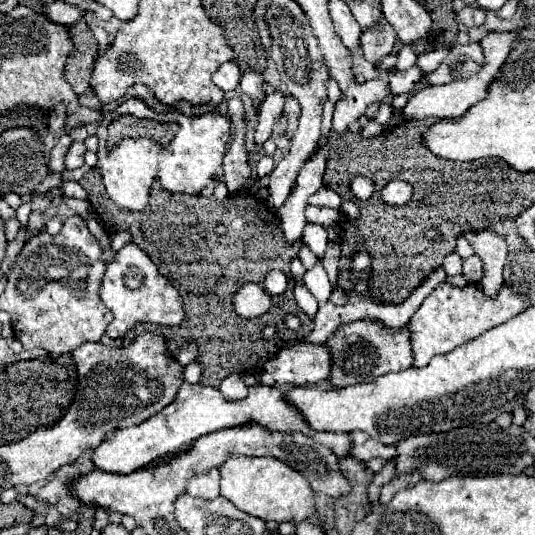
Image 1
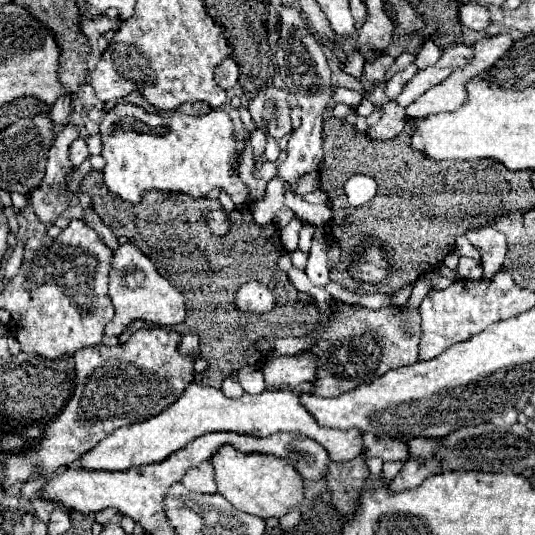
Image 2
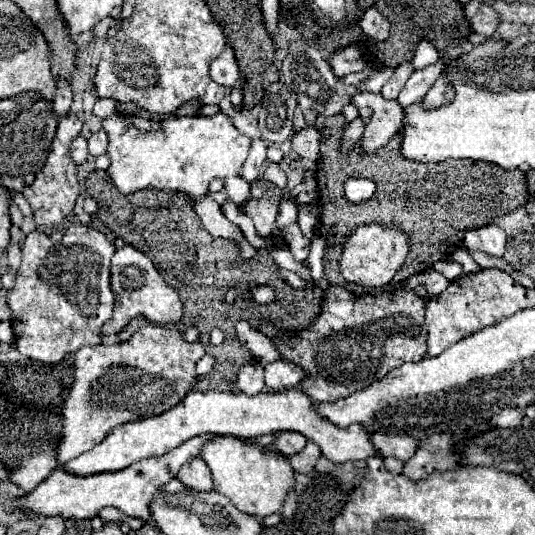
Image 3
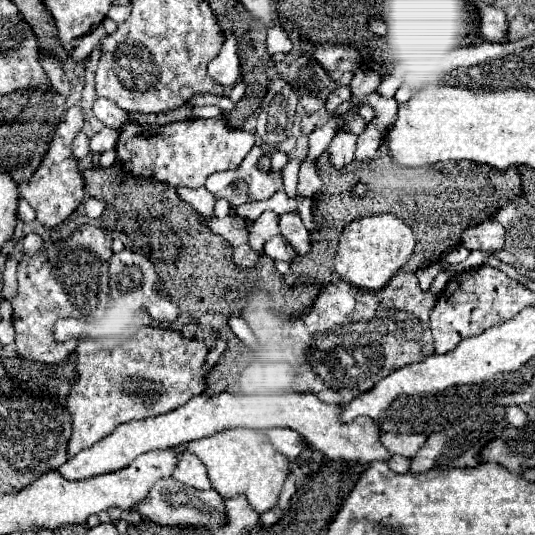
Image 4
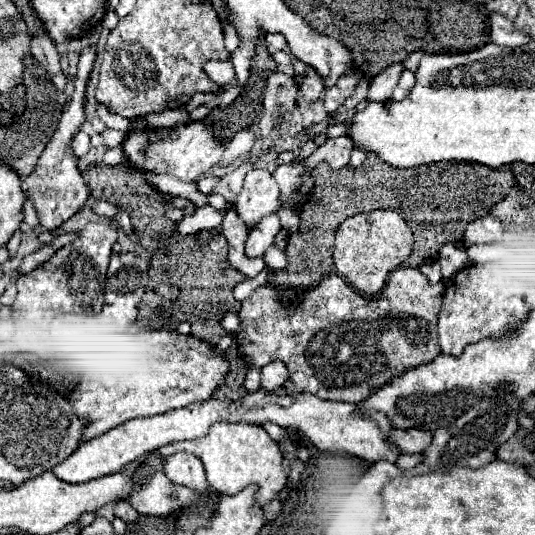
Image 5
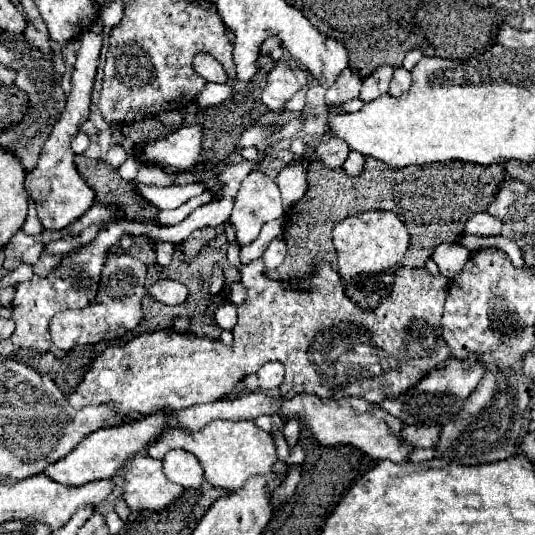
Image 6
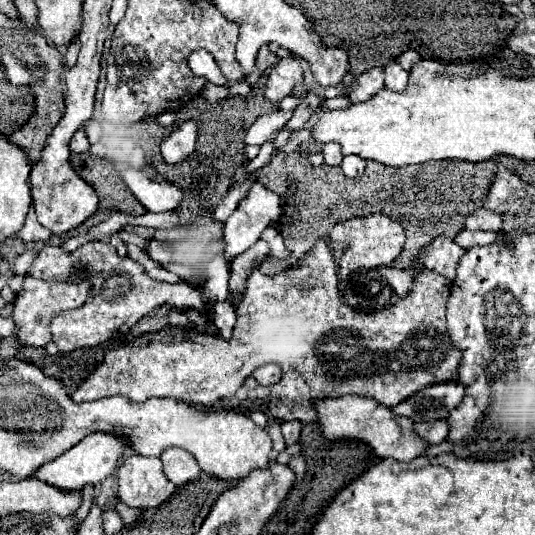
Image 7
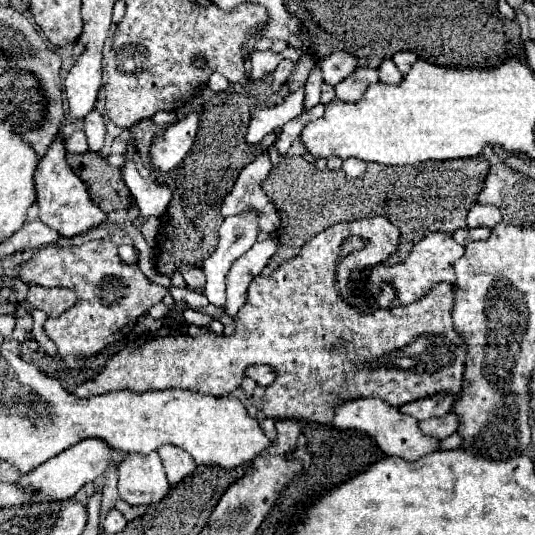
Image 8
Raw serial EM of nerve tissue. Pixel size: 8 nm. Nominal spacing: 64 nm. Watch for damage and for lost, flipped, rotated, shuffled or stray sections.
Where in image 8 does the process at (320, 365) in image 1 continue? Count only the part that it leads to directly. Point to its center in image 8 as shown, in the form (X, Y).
(263, 375)

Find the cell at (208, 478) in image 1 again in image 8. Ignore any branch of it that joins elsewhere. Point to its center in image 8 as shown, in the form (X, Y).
(178, 465)

